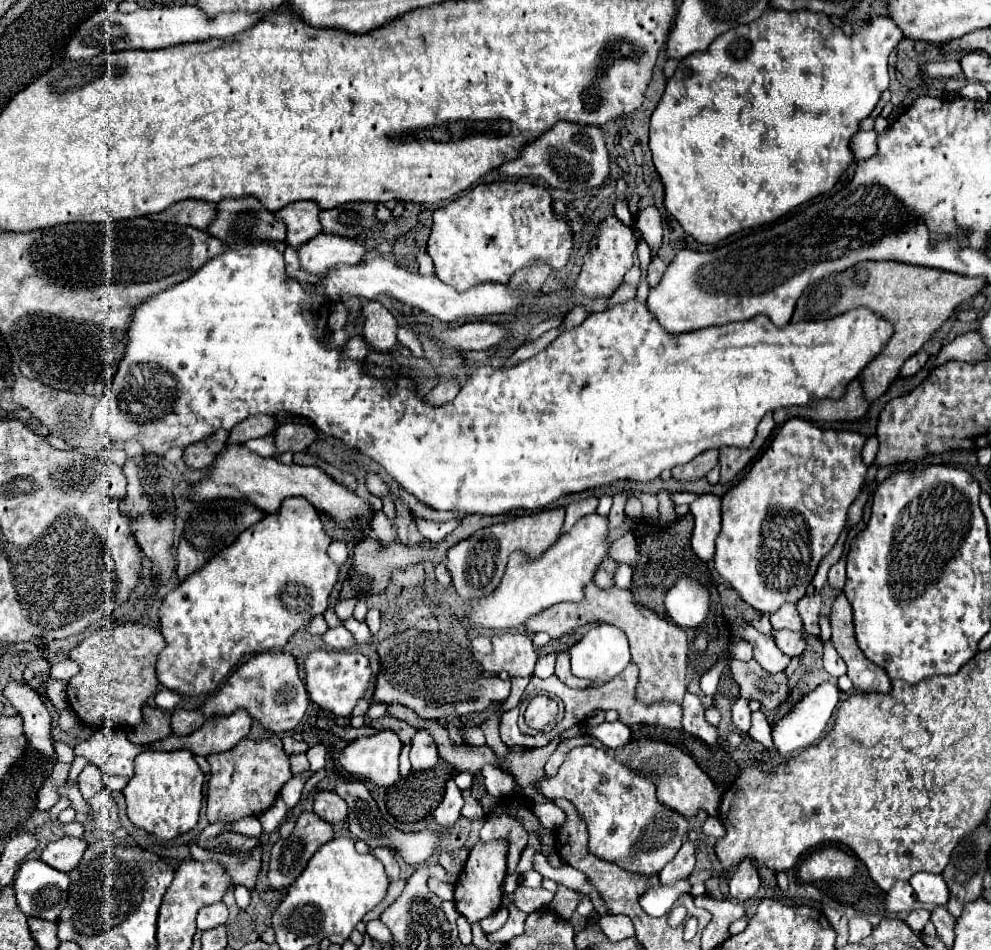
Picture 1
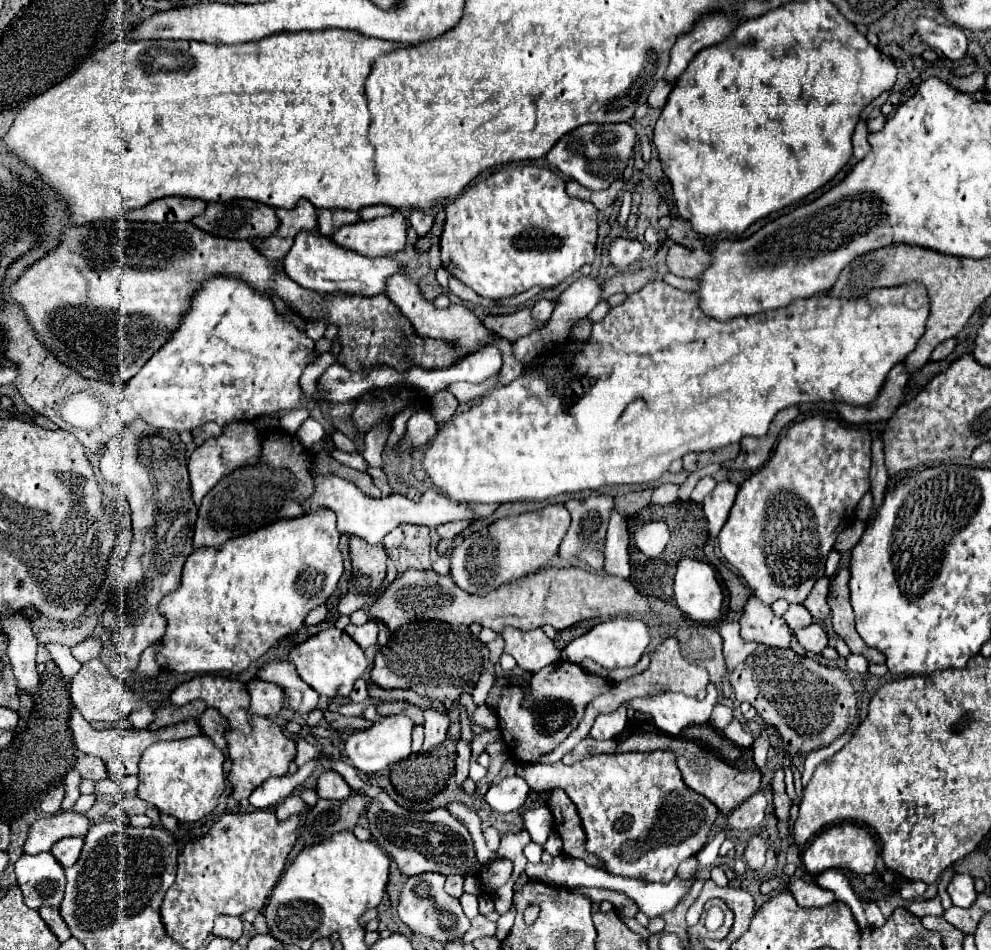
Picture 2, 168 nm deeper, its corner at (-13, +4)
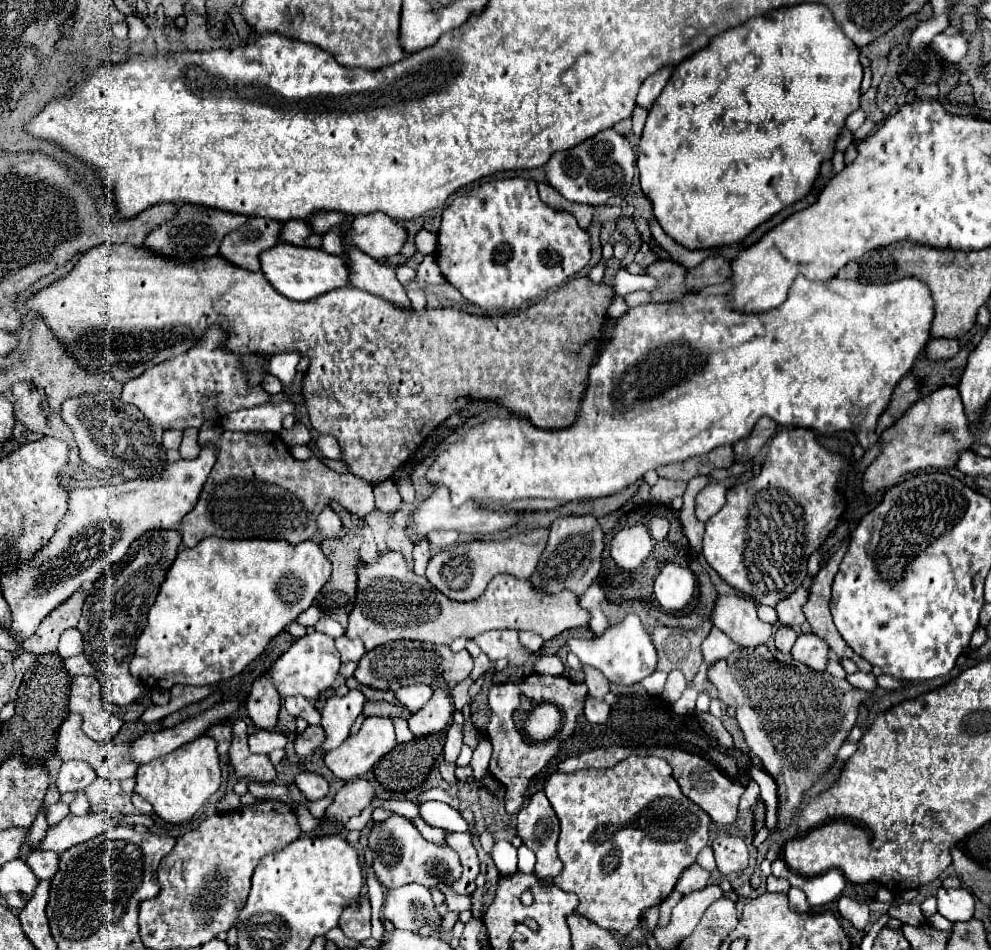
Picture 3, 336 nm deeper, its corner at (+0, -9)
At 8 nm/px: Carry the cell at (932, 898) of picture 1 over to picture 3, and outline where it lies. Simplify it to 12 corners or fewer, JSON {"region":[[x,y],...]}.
{"region":[[967,889],[937,891],[937,911],[951,923],[973,917]]}

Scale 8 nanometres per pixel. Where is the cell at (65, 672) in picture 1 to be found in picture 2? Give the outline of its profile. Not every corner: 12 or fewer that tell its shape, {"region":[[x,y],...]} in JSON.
{"region":[[94,636],[72,646],[74,658],[84,664],[98,658],[102,644]]}

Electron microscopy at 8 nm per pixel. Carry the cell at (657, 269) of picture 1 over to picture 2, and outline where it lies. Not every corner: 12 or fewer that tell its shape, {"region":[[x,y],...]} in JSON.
{"region":[[674,244],[666,264],[676,276],[698,278],[712,264],[706,250]]}

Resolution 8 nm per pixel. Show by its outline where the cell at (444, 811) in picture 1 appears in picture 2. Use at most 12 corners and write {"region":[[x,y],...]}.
{"region":[[460,740],[456,746],[456,780],[468,776],[470,744]]}

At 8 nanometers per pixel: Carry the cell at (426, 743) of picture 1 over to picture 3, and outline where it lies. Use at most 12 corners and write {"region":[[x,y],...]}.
{"region":[[445,689],[409,717],[415,739],[441,733],[453,717]]}

